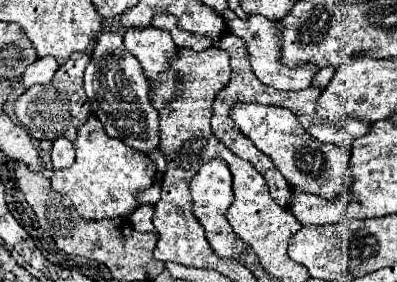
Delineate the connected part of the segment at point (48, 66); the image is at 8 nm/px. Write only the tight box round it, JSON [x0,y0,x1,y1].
[21,56,59,88]

